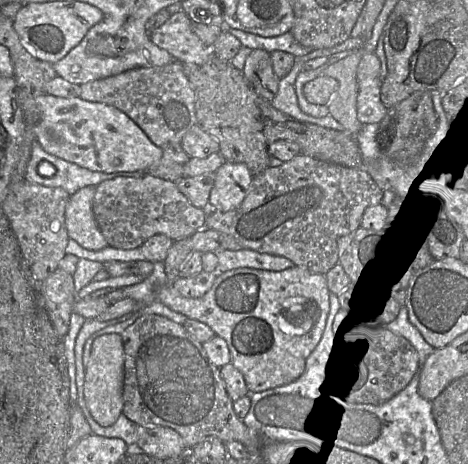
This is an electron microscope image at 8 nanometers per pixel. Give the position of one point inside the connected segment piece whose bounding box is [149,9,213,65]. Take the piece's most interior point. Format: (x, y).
(176, 36)

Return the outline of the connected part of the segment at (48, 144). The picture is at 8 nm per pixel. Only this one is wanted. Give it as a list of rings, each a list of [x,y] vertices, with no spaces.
[[[44,93],[36,97],[39,120],[34,137],[49,154],[91,171],[114,173],[146,171],[157,165],[163,148],[155,145],[124,112],[108,104],[81,97],[58,97]]]

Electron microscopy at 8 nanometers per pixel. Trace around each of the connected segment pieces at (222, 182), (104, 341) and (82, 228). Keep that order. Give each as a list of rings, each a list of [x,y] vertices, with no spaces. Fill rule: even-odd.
[[[224,160],[215,172],[209,208],[223,212],[237,208],[246,197],[254,177],[245,164]]]
[[[119,334],[97,336],[93,341],[85,371],[84,398],[95,421],[103,427],[113,425],[123,410],[124,349]]]
[[[87,186],[75,192],[70,196],[65,210],[65,225],[69,238],[92,251],[108,246],[92,210],[95,187]]]

